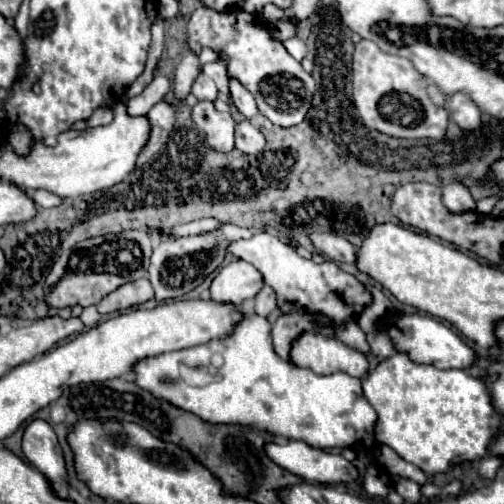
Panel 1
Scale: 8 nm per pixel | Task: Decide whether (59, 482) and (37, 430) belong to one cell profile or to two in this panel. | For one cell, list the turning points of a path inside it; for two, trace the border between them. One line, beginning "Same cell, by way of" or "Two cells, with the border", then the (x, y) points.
Same cell, by way of (28, 434)

